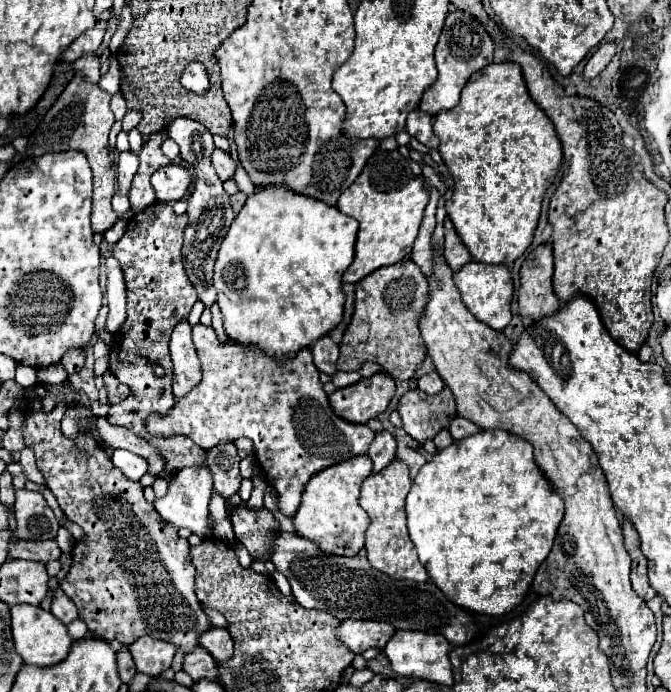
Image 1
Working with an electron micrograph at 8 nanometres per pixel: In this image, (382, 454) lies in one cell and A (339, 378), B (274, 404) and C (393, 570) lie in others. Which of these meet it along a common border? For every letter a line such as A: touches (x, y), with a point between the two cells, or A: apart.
A: apart
B: touches (370, 443)
C: touches (385, 466)

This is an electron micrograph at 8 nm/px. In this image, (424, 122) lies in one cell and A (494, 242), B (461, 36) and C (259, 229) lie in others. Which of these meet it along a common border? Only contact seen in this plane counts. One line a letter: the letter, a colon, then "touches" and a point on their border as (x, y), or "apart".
A: touches (434, 133)
B: touches (425, 111)
C: apart

